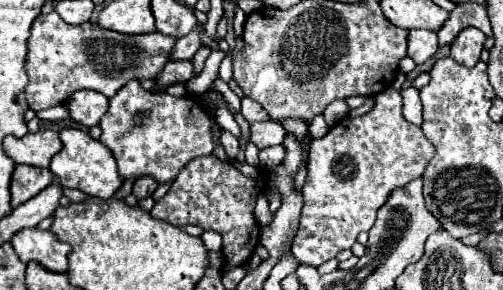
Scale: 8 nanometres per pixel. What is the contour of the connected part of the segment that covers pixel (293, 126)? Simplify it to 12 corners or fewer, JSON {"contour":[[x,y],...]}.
{"contour":[[285,120],[285,130],[293,132],[299,140],[307,134],[303,120]]}

